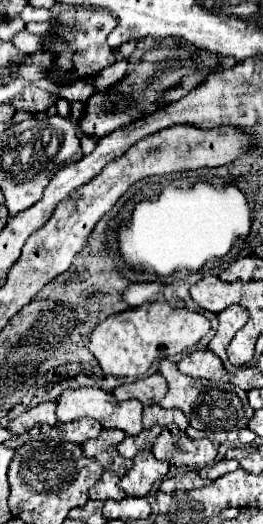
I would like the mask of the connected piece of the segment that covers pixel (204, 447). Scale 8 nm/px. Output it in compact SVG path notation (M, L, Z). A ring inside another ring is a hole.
M168 424L152 444L152 454L158 460L176 466L210 466L216 458L216 448L210 440L194 440Z

